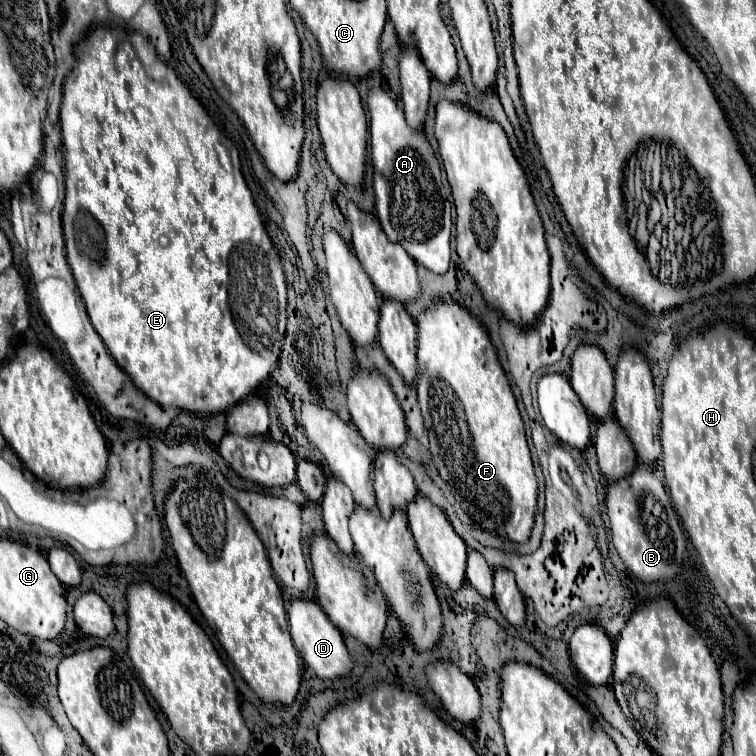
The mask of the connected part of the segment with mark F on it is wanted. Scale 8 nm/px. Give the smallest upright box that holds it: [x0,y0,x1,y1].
[416,299,536,543]

